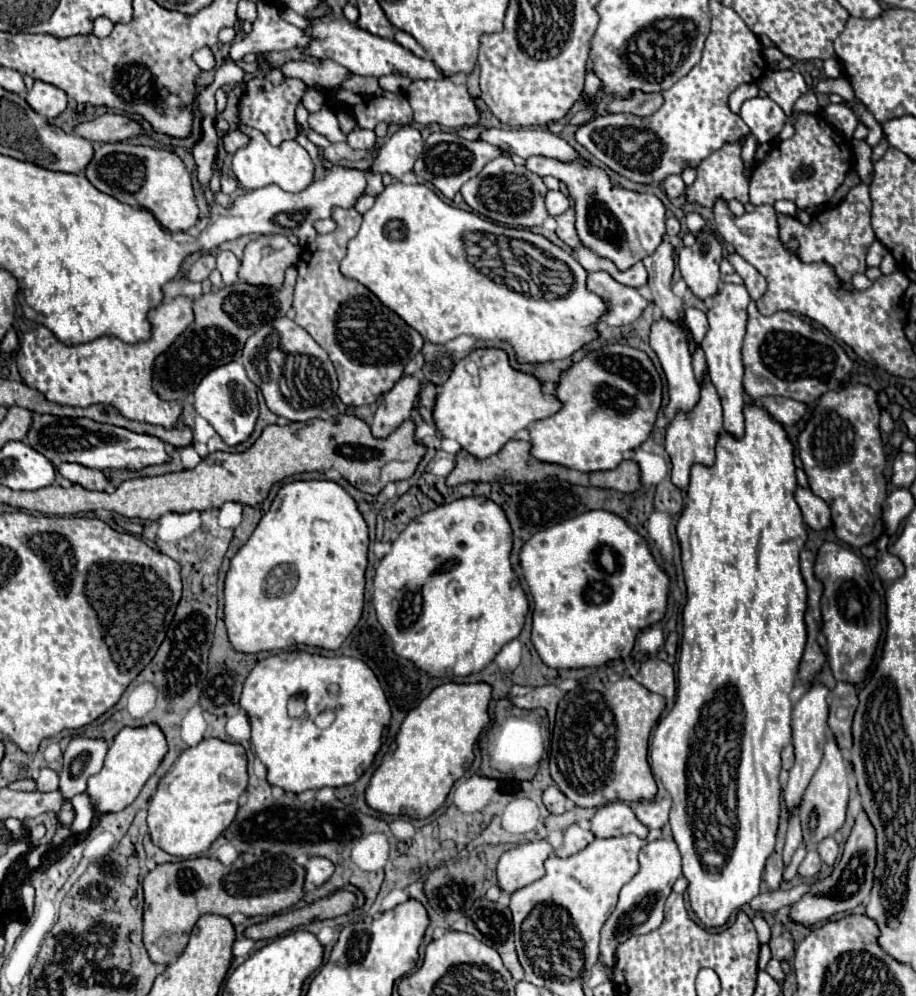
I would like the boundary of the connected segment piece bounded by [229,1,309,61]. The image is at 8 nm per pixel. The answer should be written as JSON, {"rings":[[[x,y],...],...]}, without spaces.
{"rings":[[[259,1],[257,11],[259,17],[253,23],[253,31],[241,41],[231,43],[229,55],[233,61],[241,61],[249,53],[269,53],[269,51],[303,47],[305,41],[309,41],[309,37],[305,37],[301,29],[281,19],[275,5]]]}

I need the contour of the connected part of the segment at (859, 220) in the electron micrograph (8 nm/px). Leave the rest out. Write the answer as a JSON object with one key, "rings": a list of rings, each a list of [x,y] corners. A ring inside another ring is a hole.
{"rings":[[[859,183],[855,185],[847,197],[833,209],[825,209],[819,213],[819,217],[813,217],[811,225],[805,227],[801,221],[793,219],[793,217],[785,217],[779,215],[779,225],[781,225],[781,239],[789,241],[791,237],[795,237],[799,241],[799,251],[797,255],[805,261],[805,263],[813,263],[813,261],[825,261],[829,265],[835,267],[839,279],[845,283],[845,287],[851,287],[851,277],[853,273],[865,271],[865,255],[869,245],[875,241],[875,233],[871,229],[869,223],[871,217],[871,199],[869,199],[869,185]]]}

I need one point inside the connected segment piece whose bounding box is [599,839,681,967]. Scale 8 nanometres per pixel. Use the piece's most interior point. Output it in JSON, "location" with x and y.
{"location":[640,909]}

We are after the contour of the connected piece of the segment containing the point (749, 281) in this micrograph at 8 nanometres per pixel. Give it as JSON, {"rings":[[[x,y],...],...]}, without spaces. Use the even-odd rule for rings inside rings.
{"rings":[[[729,253],[727,255],[729,263],[735,267],[735,273],[743,279],[745,287],[749,289],[751,299],[757,301],[757,297],[761,297],[761,293],[765,293],[765,279],[757,273],[757,269],[753,265],[749,265],[741,255],[737,253]]]}

